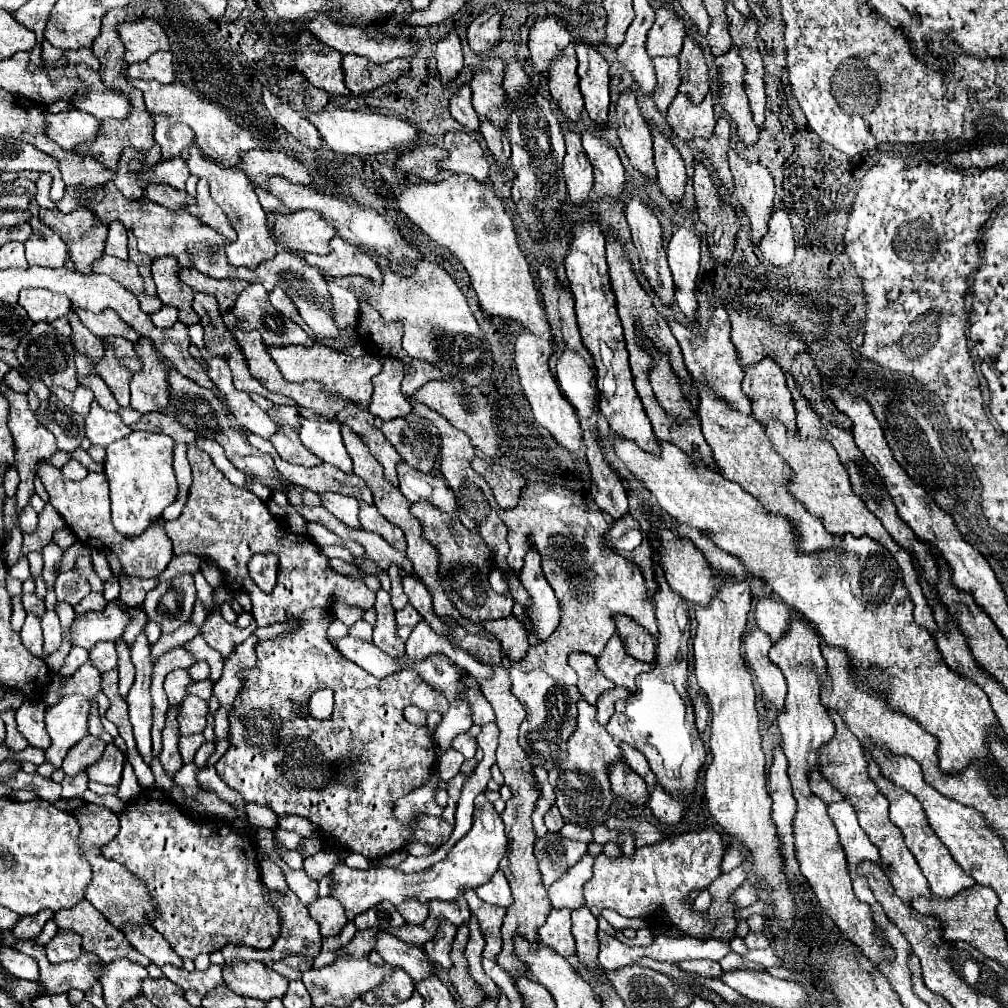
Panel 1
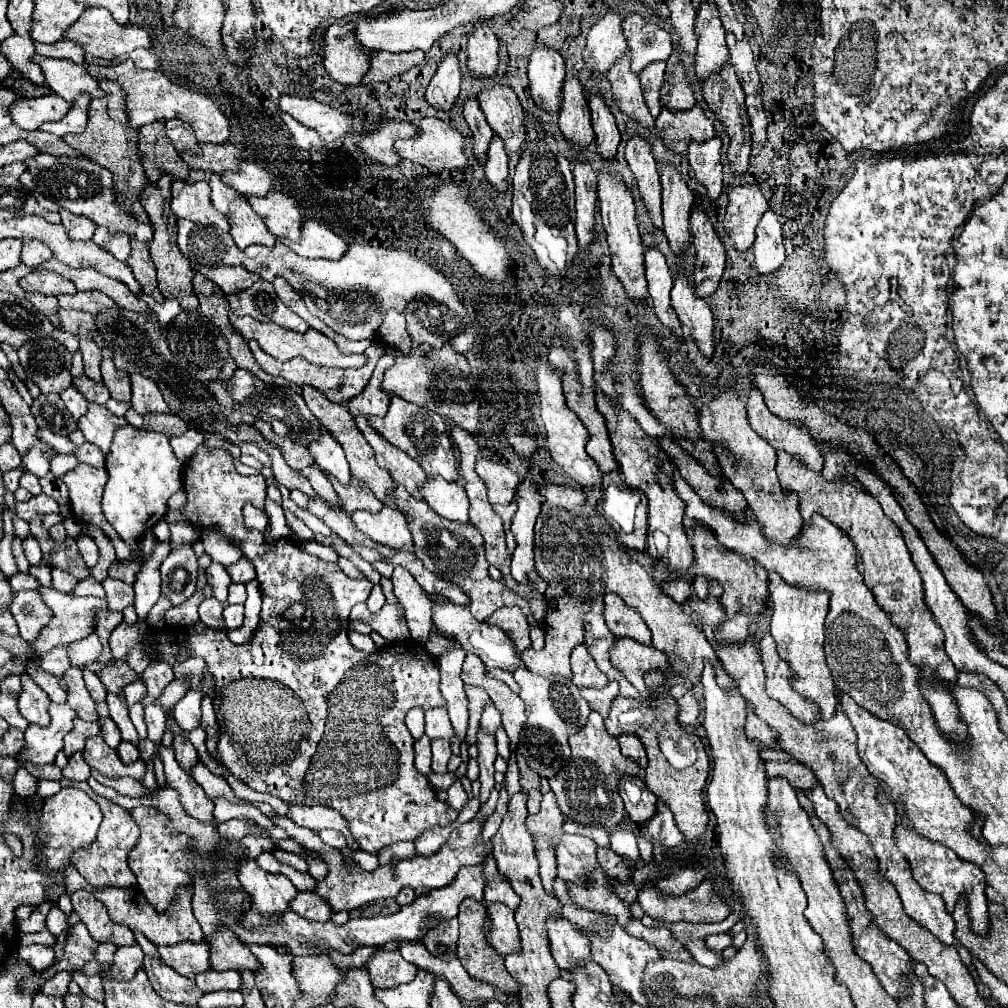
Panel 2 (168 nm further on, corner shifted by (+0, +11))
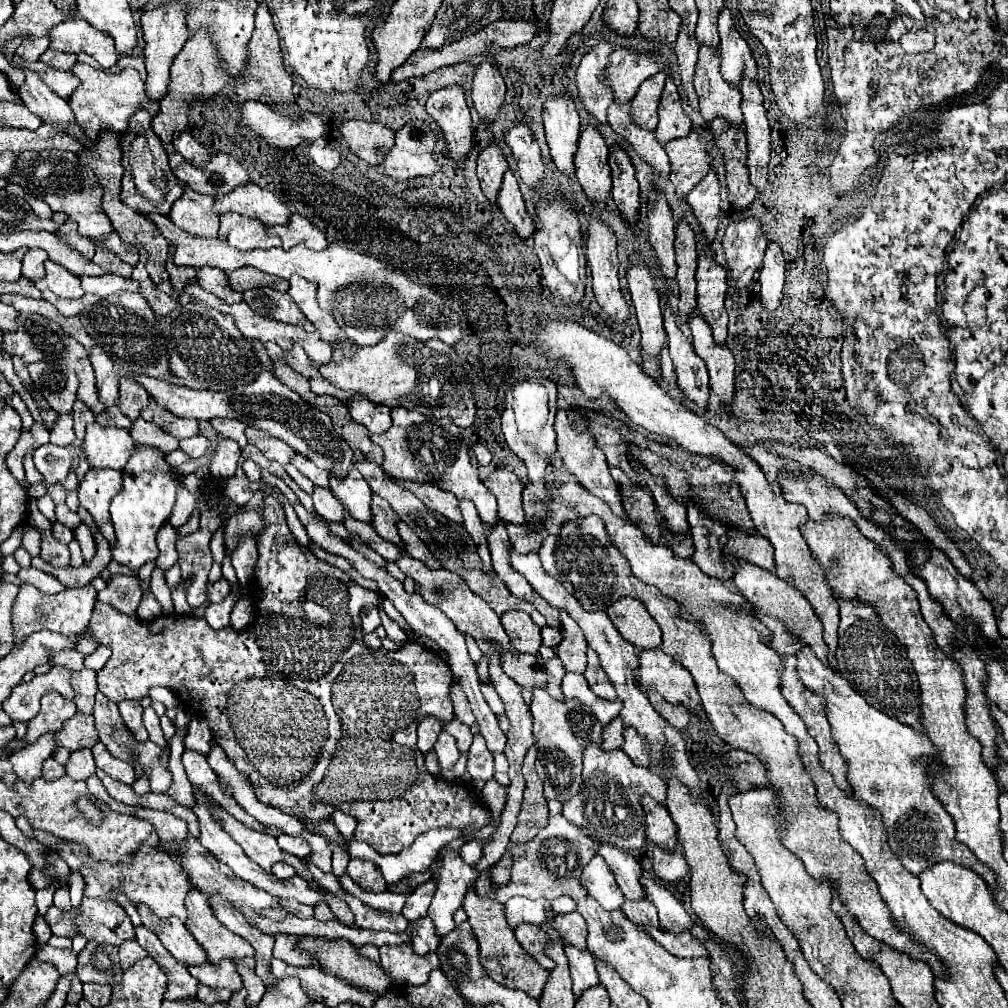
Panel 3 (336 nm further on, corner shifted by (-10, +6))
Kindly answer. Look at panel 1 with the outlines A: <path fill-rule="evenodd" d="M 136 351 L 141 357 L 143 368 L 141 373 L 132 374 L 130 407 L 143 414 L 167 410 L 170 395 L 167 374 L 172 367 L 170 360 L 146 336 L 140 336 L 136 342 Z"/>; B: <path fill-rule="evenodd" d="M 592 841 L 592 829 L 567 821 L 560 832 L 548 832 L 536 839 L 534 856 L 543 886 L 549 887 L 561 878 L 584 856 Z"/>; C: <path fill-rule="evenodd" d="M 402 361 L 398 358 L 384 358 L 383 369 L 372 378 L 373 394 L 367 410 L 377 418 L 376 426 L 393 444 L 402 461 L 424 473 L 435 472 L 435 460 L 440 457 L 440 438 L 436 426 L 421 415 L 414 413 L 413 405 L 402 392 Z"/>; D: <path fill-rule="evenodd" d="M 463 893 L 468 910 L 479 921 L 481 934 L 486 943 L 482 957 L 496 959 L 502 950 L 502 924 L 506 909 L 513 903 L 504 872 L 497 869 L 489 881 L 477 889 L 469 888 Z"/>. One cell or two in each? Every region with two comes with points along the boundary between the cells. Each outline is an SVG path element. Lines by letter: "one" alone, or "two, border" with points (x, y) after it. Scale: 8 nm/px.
A: one
B: two, border (557, 833), (564, 837), (587, 843)
C: two, border (412, 412), (387, 420), (377, 420)
D: two, border (475, 889), (474, 891), (484, 901), (506, 908)

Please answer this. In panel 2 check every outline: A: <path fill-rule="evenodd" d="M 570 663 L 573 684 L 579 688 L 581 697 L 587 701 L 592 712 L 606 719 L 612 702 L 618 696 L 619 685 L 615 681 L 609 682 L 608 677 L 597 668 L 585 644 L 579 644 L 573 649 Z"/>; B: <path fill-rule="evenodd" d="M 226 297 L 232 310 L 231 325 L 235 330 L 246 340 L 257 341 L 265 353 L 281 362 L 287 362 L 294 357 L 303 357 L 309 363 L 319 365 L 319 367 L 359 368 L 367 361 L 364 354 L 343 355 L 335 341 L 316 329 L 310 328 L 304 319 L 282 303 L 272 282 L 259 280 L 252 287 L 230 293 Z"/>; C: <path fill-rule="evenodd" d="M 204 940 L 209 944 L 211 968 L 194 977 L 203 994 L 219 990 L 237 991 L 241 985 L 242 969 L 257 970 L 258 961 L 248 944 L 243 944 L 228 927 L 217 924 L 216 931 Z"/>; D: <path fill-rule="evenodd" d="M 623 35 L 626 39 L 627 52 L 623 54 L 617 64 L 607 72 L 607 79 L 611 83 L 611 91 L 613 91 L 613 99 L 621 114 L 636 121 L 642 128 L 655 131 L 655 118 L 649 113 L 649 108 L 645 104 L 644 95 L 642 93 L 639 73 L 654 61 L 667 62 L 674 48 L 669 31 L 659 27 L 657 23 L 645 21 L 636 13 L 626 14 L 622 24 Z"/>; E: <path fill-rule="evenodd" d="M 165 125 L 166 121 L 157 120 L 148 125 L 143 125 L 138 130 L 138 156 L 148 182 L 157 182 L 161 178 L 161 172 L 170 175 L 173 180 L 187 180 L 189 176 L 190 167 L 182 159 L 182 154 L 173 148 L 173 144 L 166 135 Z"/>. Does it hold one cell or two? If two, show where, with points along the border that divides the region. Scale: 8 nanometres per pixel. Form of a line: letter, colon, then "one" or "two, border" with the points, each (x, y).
A: two, border (610, 682), (603, 688), (584, 686), (579, 688)
B: two, border (232, 313), (247, 314), (258, 320), (271, 321), (299, 332), (310, 328)
C: two, border (211, 968), (215, 970), (233, 969), (239, 972)
D: two, border (628, 51), (629, 69), (638, 74)
E: one

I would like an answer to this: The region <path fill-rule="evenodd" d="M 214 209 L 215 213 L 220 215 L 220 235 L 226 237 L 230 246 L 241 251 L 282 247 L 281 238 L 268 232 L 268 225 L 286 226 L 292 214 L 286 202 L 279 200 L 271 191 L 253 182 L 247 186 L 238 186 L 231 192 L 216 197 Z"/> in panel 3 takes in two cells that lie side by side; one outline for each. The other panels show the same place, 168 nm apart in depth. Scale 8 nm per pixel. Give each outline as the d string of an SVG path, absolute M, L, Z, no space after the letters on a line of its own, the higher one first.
M247 184L238 186L231 192L216 197L215 213L223 215L227 212L237 212L251 218L258 218L270 226L286 226L289 224L292 211L286 202L283 202L271 191Z
M237 212L220 215L219 233L230 246L241 251L282 247L281 238L268 232L268 225L262 220Z

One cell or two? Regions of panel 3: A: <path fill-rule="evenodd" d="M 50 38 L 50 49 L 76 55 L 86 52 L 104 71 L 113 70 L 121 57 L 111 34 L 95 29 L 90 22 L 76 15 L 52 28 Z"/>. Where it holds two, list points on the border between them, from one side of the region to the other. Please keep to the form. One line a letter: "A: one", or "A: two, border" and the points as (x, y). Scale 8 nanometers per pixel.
A: one

